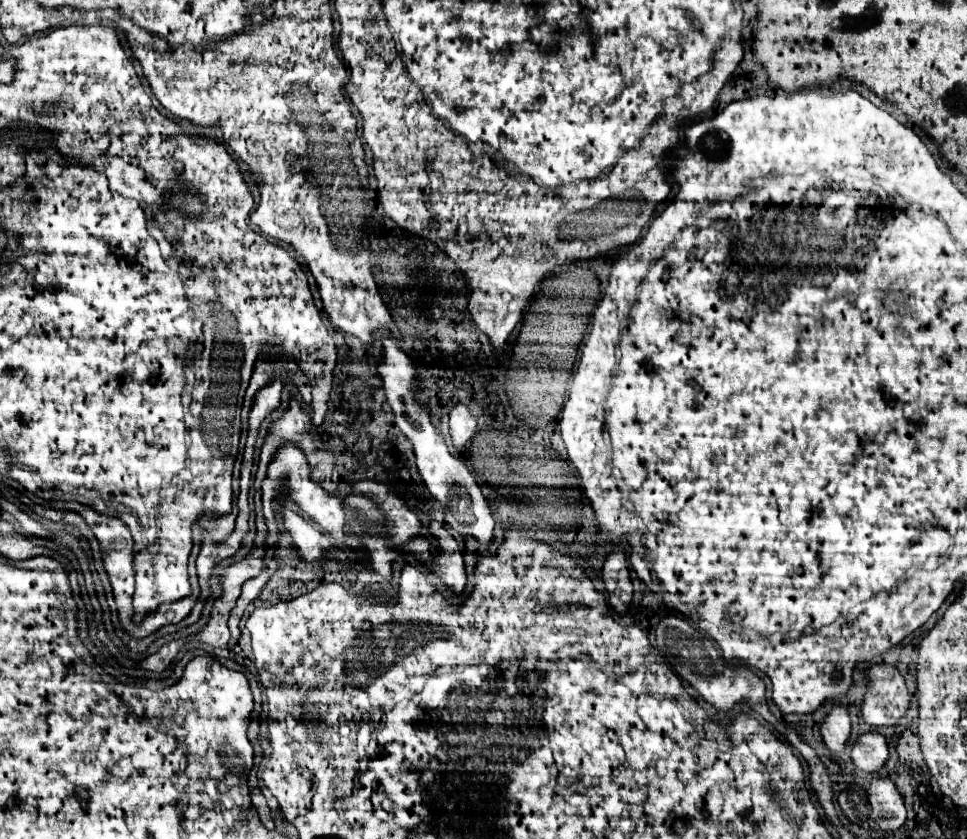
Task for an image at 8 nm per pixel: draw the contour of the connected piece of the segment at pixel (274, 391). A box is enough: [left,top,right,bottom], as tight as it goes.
[244,379,282,471]

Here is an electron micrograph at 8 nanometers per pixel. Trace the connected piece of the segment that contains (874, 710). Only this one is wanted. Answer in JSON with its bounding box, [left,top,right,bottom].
[860,663,910,727]

